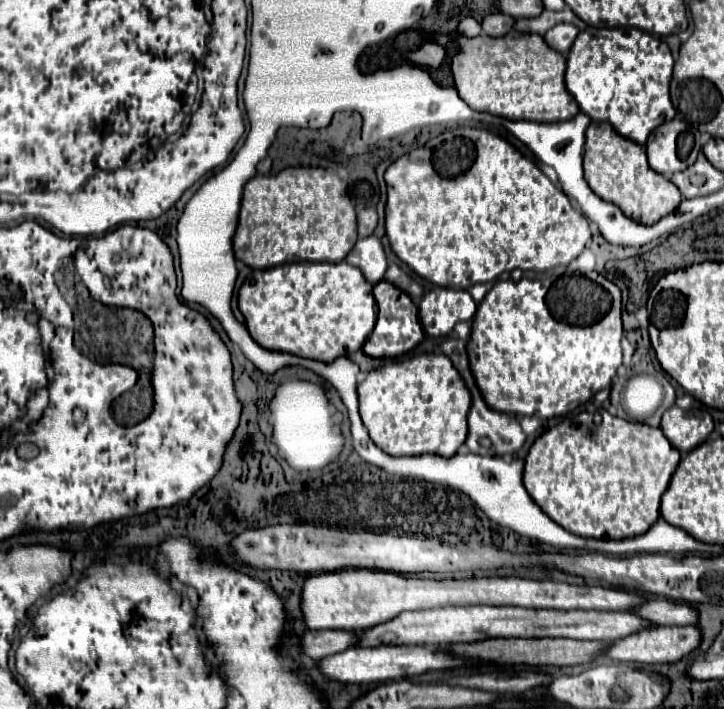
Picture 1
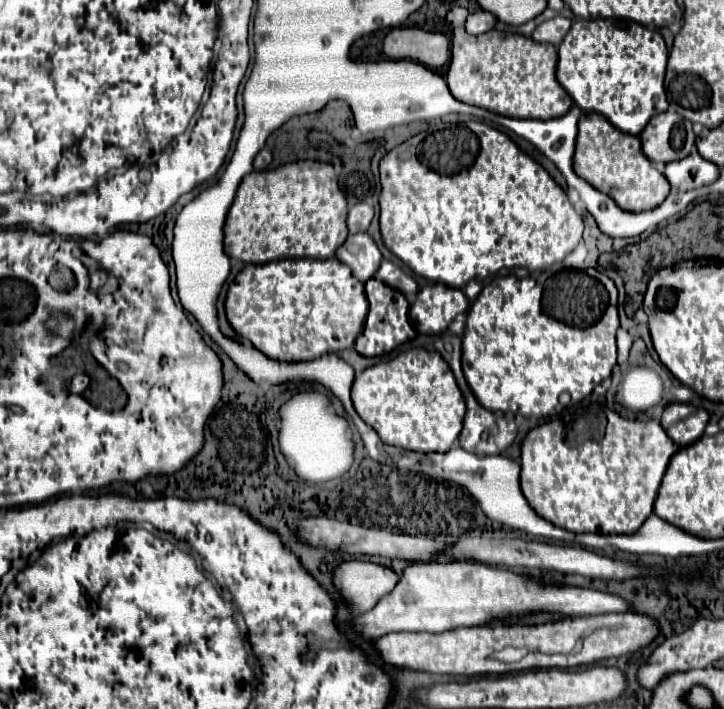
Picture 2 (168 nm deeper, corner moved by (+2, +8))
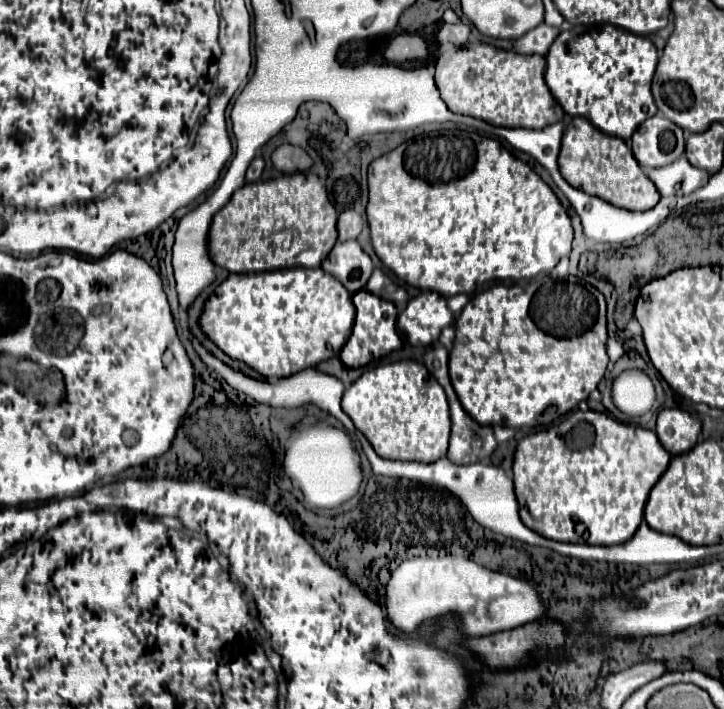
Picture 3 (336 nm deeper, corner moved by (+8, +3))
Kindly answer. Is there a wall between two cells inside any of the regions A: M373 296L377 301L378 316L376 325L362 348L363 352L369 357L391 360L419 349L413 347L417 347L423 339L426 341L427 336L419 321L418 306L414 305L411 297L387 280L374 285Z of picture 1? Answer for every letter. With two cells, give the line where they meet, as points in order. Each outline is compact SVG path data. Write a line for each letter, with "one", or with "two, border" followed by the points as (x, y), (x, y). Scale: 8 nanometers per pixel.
A: one

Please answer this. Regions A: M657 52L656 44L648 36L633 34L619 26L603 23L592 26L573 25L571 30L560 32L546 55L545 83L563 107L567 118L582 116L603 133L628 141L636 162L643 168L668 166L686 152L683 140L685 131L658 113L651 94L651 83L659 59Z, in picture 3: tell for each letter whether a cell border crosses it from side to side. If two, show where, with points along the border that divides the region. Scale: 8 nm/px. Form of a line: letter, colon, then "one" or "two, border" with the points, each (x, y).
A: two, border (657, 114), (647, 117), (634, 130), (629, 141)

